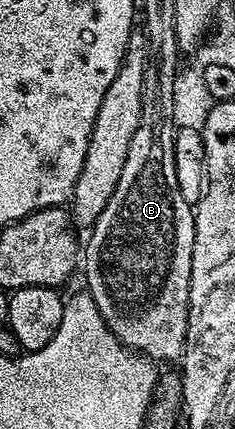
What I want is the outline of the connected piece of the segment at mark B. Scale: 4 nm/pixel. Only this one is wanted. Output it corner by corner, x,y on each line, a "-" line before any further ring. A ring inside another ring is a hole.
142,124
130,140
130,152
114,196
102,208
98,220
90,227
88,251
82,254
82,274
88,277
87,293
91,294
98,312
108,321
110,332
129,350
139,352
161,363
172,364
184,353
190,304
190,272
196,235
193,207
178,188
176,144
163,130

